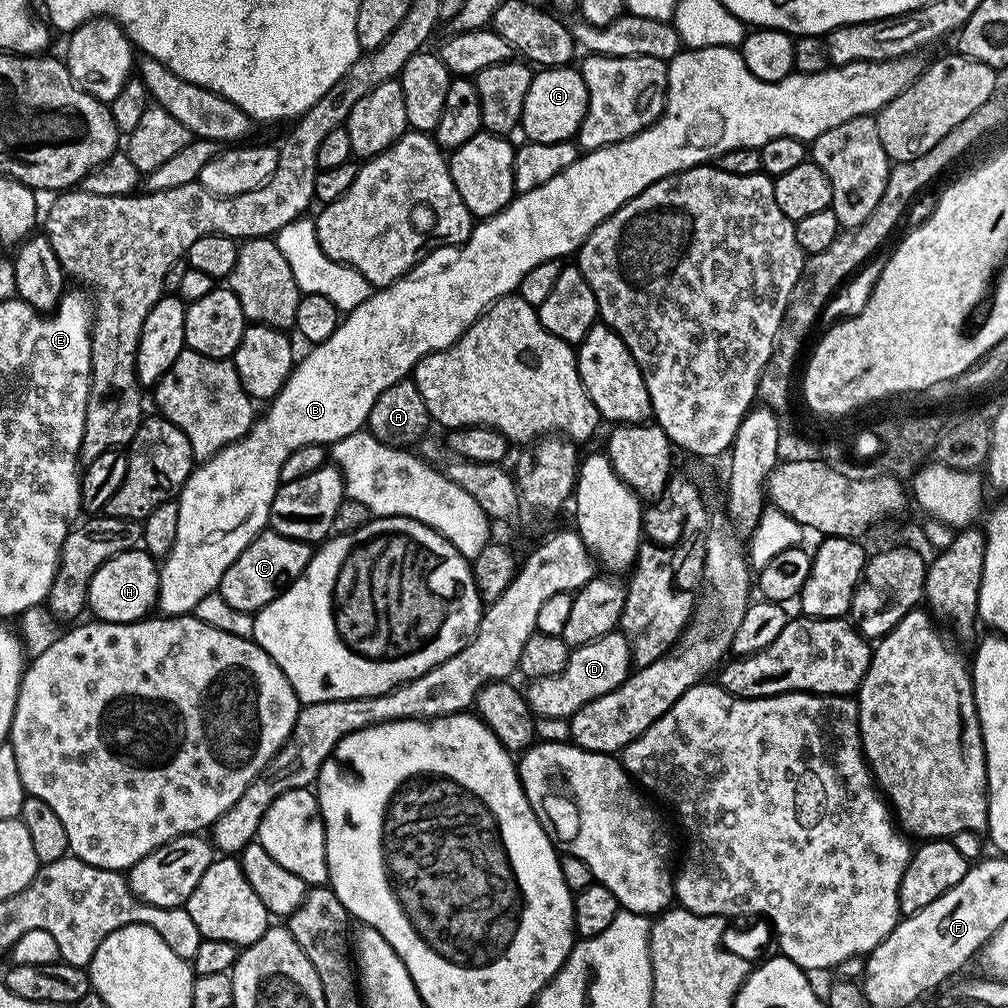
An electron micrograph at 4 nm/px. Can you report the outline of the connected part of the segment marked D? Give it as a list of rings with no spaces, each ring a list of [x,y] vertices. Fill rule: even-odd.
[[[617,630],[589,644],[572,648],[566,666],[557,676],[547,676],[531,681],[526,688],[526,699],[533,717],[568,720],[586,702],[610,694],[633,671],[632,645],[623,631]]]

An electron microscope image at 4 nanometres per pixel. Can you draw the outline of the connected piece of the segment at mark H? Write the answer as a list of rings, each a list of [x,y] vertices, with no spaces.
[[[139,547],[118,554],[106,561],[90,578],[87,611],[93,612],[96,620],[115,624],[129,624],[145,619],[151,608],[157,607],[156,595],[160,589],[160,569],[157,561]]]

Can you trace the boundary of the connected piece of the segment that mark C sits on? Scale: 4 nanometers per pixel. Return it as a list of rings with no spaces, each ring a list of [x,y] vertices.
[[[265,530],[256,536],[238,554],[238,558],[222,574],[222,582],[219,586],[219,594],[234,610],[257,613],[276,599],[293,580],[300,577],[310,562],[313,545],[307,540],[295,540],[289,536],[283,536],[271,530]]]

